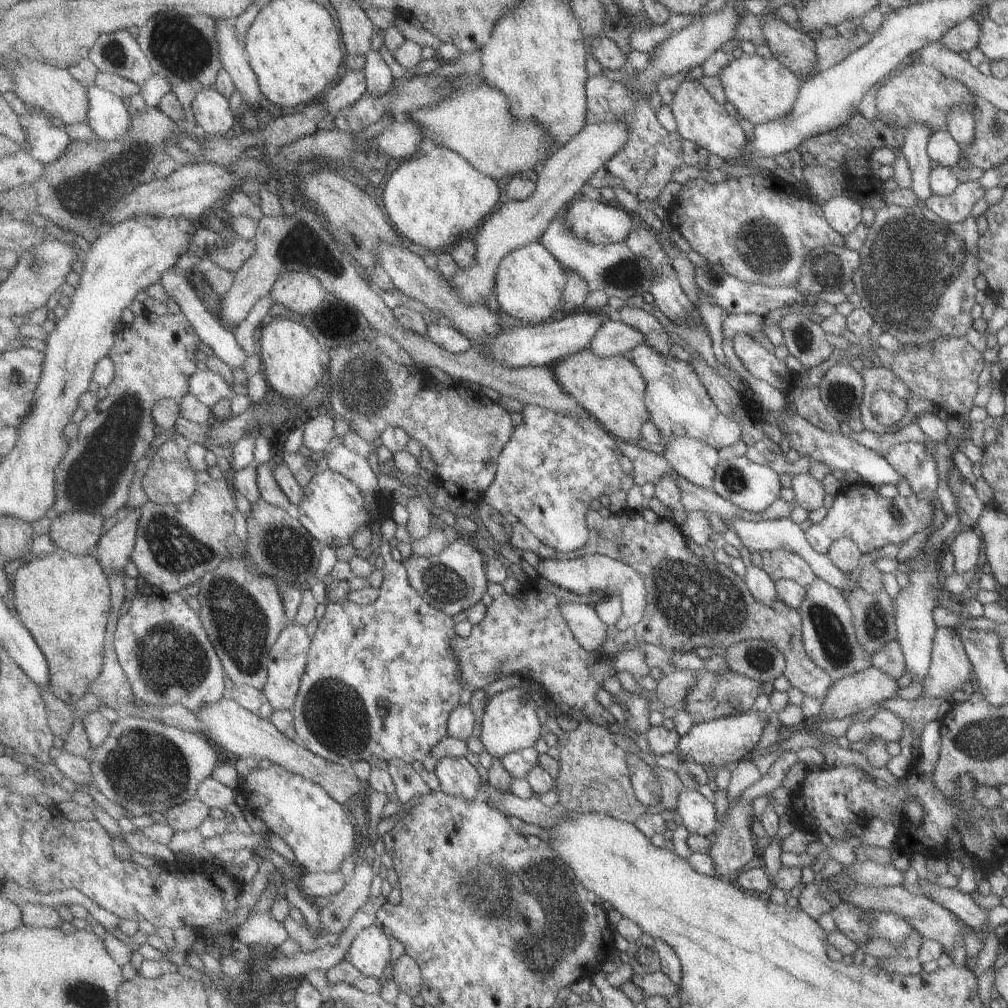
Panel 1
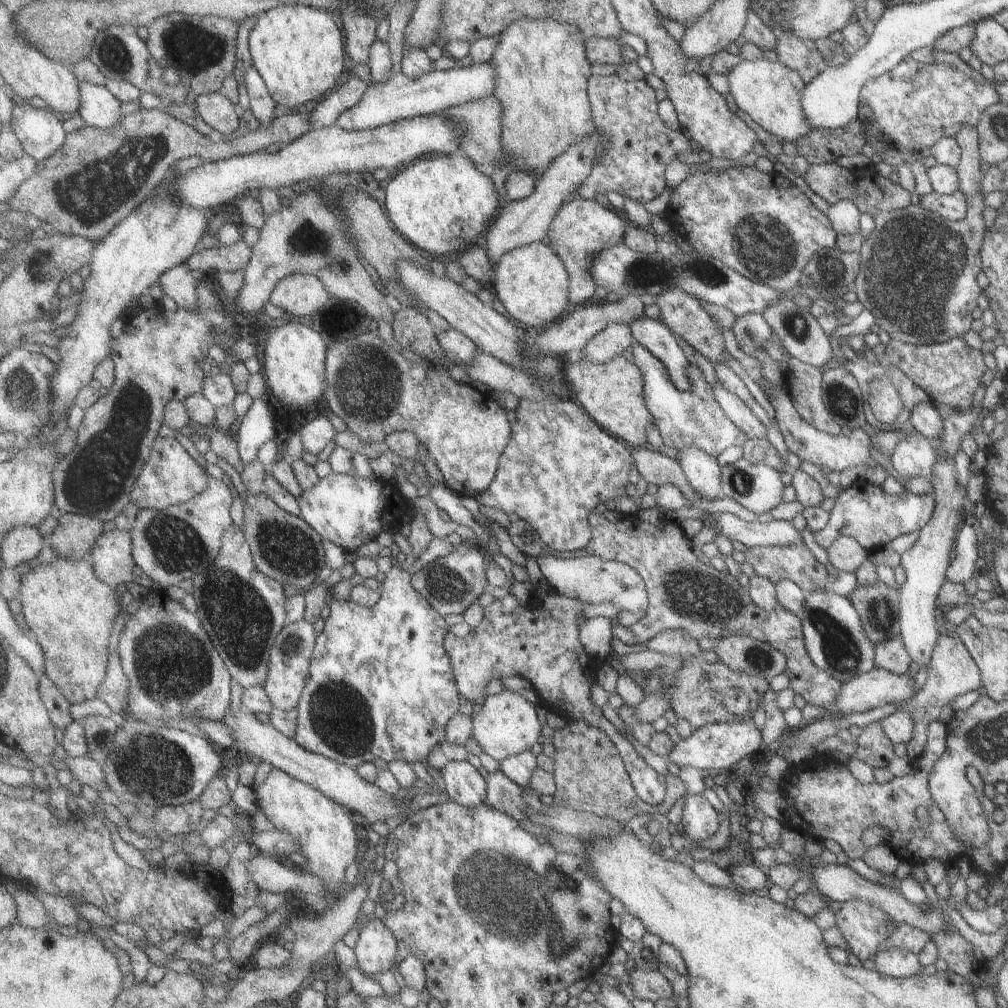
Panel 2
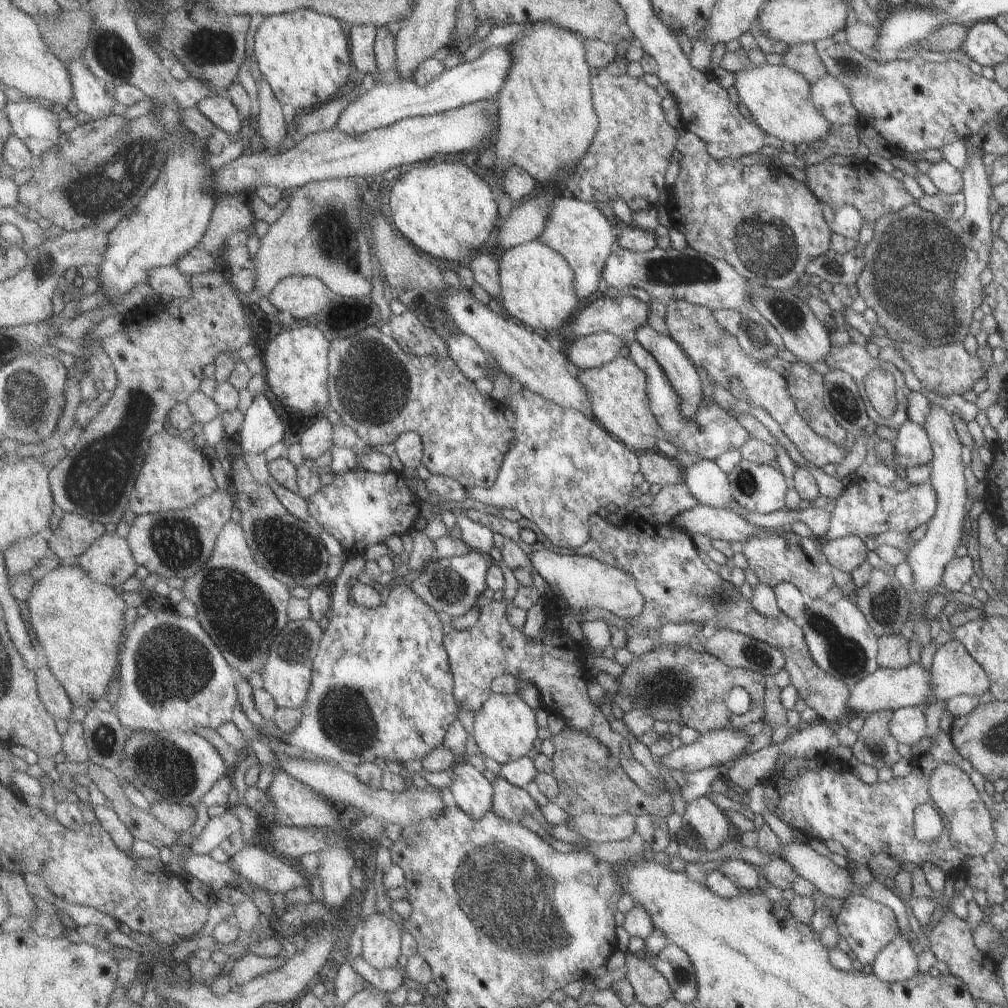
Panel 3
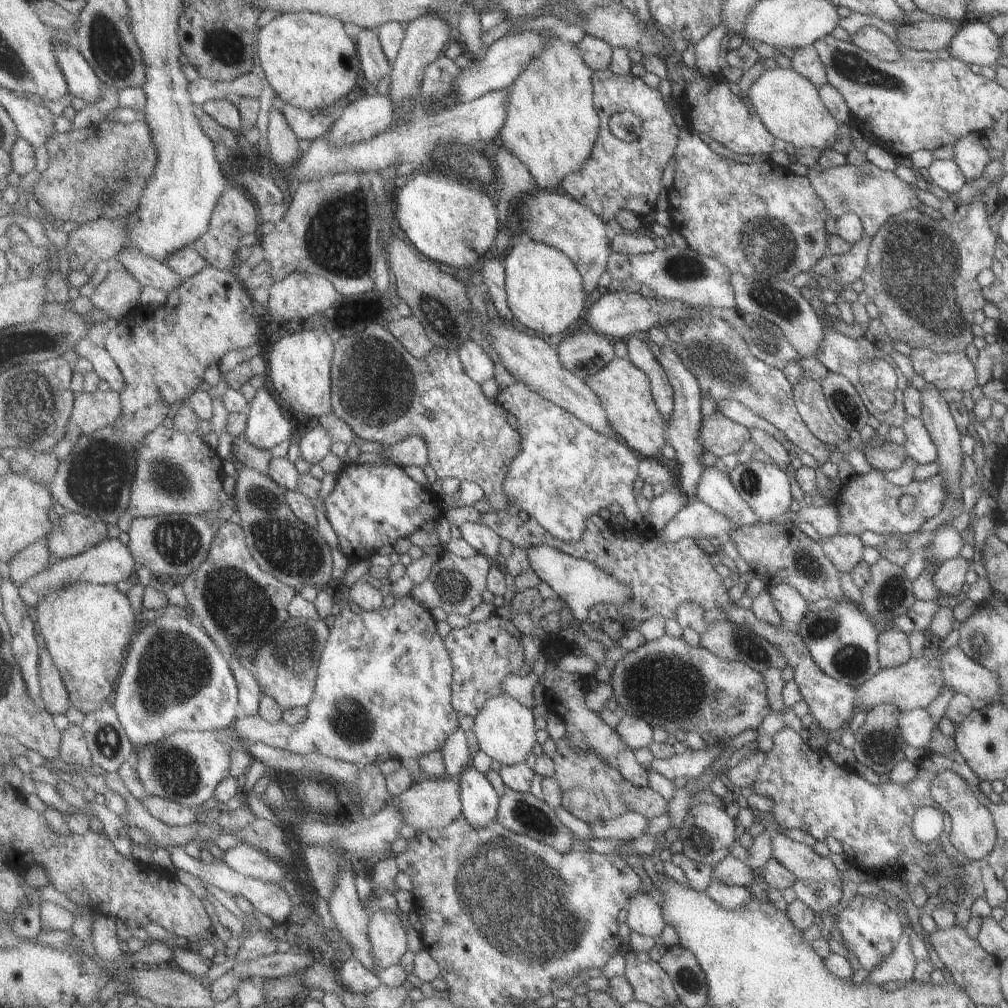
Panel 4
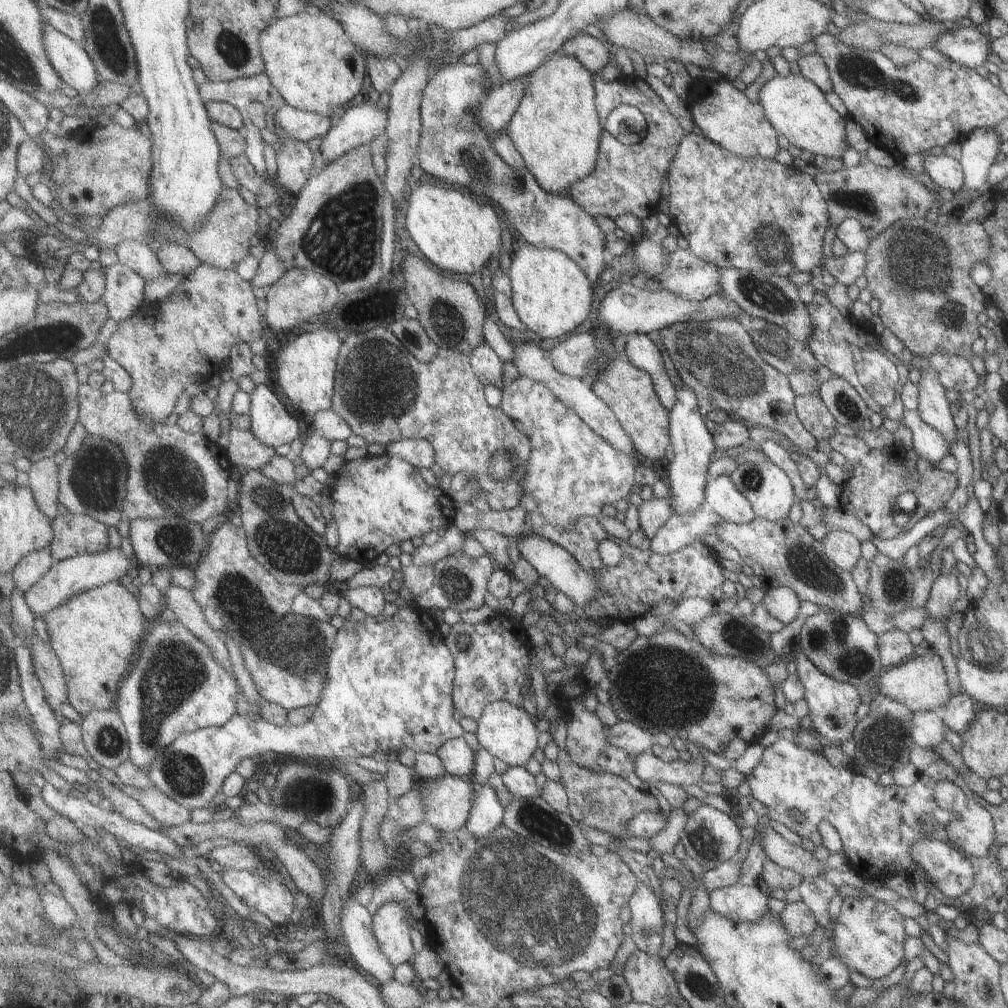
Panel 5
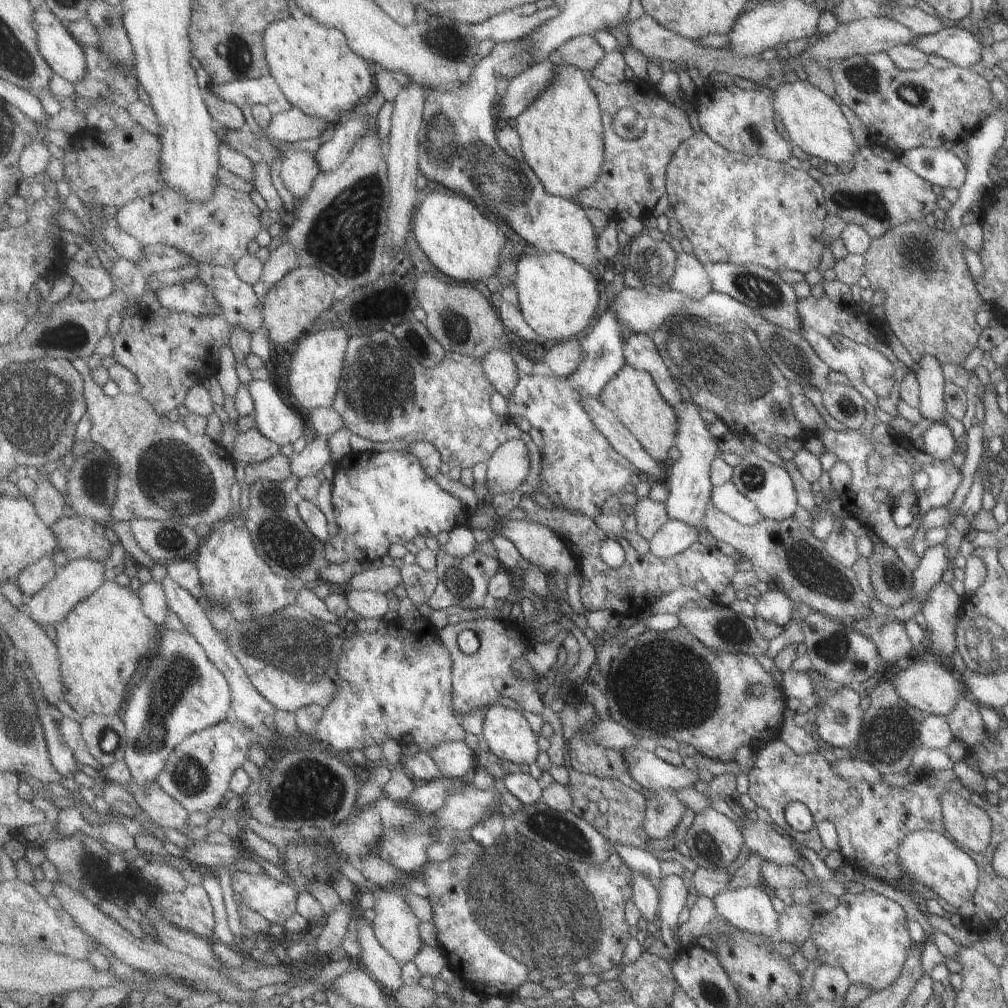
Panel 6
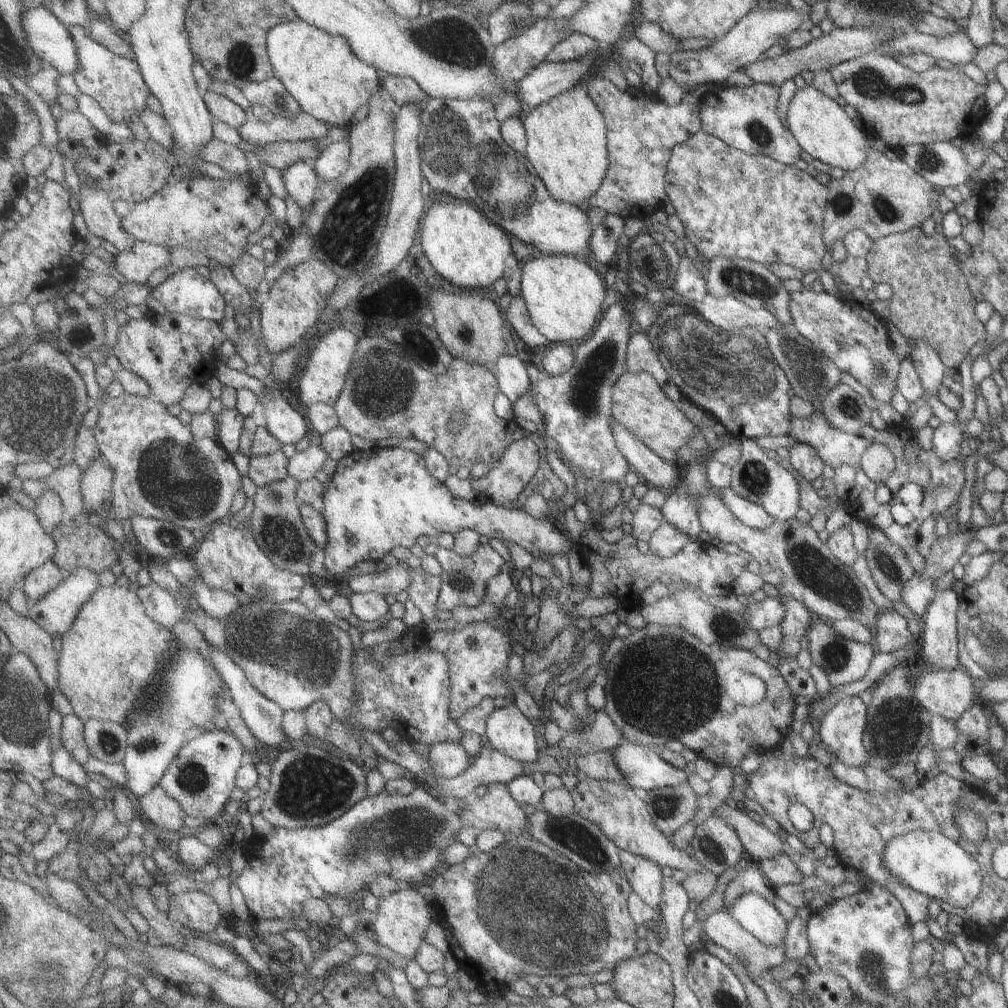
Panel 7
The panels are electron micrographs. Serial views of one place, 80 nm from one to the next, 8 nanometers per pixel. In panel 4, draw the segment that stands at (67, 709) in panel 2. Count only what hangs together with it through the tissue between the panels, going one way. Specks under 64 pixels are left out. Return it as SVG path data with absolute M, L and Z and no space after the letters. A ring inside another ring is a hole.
M46 648L40 649L39 676L46 709L53 714L67 712L71 705L68 688L55 659Z

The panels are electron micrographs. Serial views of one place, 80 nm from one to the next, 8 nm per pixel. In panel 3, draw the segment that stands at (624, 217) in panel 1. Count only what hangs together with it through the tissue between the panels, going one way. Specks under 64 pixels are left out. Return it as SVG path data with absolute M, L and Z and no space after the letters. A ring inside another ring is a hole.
M564 193L552 204L552 212L539 239L569 261L576 271L577 294L581 298L587 298L597 292L597 284L601 282L606 262L615 249L619 234L615 232L613 222L603 214L597 204Z

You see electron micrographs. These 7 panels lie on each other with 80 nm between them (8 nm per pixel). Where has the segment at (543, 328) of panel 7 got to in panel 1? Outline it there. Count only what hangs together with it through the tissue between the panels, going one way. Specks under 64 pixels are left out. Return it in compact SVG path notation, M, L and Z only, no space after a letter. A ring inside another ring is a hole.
M537 241L514 250L501 261L496 274L495 292L501 310L523 320L523 323L536 325L559 310L567 284L565 267L541 241Z

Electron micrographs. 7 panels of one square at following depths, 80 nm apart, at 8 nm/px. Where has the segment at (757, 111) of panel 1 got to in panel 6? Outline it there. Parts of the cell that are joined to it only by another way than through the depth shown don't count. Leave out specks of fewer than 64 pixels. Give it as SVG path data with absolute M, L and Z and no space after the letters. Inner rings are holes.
M807 81L785 82L774 88L774 109L781 118L792 146L797 146L809 156L818 156L826 163L839 167L846 160L855 160L860 147L855 143L845 116L838 104L824 91Z

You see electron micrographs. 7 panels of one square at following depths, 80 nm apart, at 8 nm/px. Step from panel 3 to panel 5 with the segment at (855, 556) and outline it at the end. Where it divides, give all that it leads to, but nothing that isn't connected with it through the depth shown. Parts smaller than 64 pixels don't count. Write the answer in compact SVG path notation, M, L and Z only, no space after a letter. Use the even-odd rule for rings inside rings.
M828 530L819 541L827 558L840 569L849 571L859 560L860 542L850 532Z

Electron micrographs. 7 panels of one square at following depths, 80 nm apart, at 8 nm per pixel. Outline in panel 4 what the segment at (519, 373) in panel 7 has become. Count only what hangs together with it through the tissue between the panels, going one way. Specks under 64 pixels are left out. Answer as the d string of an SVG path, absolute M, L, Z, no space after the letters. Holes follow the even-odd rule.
M469 339L457 350L466 371L478 382L483 384L495 376L495 362L489 352Z

